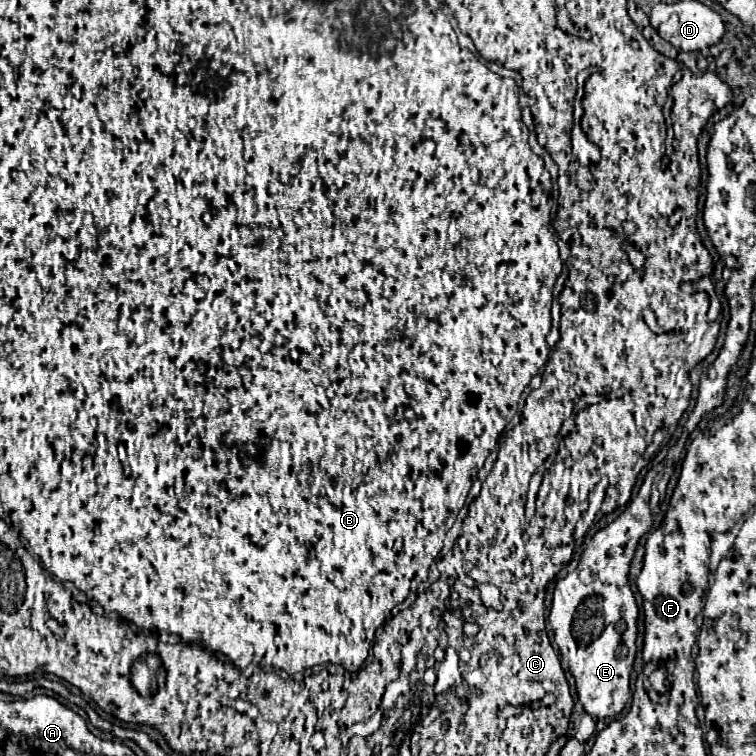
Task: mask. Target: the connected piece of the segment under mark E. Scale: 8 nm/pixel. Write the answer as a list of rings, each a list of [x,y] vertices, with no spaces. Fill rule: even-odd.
[[[644,491],[644,509],[628,509],[608,527],[598,531],[586,545],[578,567],[556,583],[550,625],[560,647],[562,659],[568,661],[576,679],[578,699],[586,713],[596,721],[618,715],[630,697],[630,671],[636,657],[638,605],[628,583],[628,569],[636,545],[652,527],[654,513]],[[592,595],[602,599],[590,599]]]

